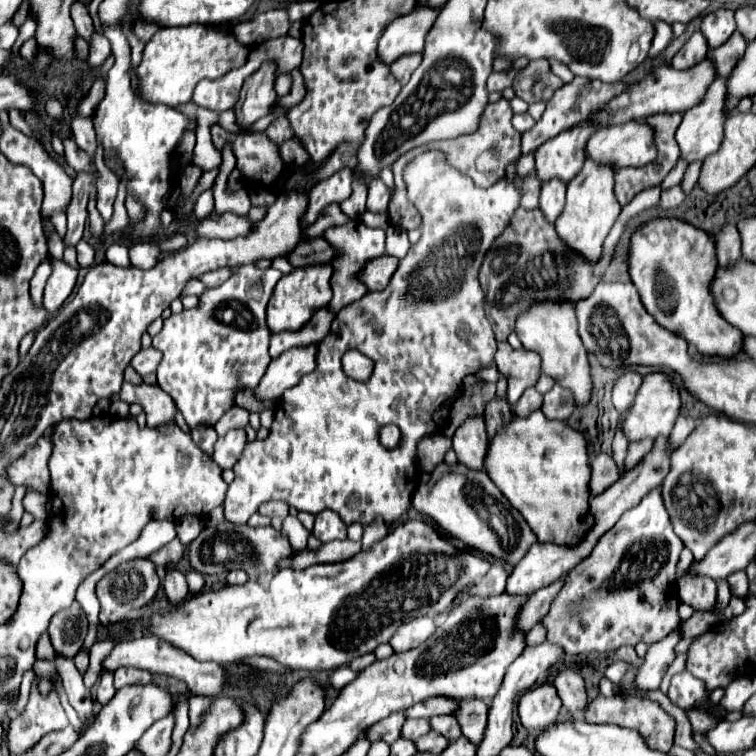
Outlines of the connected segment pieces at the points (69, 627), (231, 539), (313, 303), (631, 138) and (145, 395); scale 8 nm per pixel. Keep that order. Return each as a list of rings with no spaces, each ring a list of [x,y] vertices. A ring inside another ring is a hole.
[[[75,602],[67,610],[57,612],[51,618],[49,624],[49,634],[51,634],[51,644],[59,654],[65,654],[67,658],[77,656],[77,652],[83,646],[83,640],[87,636],[87,616],[81,610],[81,606]]]
[[[223,522],[215,528],[207,526],[201,534],[187,544],[187,556],[193,570],[201,574],[223,574],[233,568],[241,568],[249,574],[251,580],[261,578],[263,574],[275,572],[277,562],[289,558],[293,554],[287,538],[277,532],[273,526],[251,528],[251,526],[233,526],[231,522]]]
[[[313,264],[313,266],[303,266],[303,268],[293,268],[289,274],[283,274],[273,290],[273,296],[267,306],[267,324],[271,332],[281,332],[281,330],[299,330],[315,310],[323,308],[329,304],[333,292],[329,286],[331,278],[331,264]]]
[[[625,122],[601,128],[587,144],[587,156],[617,168],[645,166],[657,158],[655,130],[647,122]]]
[[[123,382],[119,398],[128,404],[141,404],[147,414],[147,426],[161,426],[175,420],[177,406],[173,398],[169,398],[169,394],[165,394],[165,390],[161,390],[157,384],[133,386],[129,382]]]

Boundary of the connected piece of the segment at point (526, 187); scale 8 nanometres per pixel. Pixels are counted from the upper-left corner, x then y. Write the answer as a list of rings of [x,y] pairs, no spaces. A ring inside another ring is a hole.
[[[531,176],[525,184],[523,184],[523,198],[521,198],[521,206],[527,210],[535,210],[537,202],[539,202],[539,192],[541,192],[541,180],[537,180],[535,176]]]

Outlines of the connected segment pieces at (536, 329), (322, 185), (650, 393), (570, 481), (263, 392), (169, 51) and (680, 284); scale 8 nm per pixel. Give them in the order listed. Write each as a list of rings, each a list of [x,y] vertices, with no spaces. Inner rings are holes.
[[[545,302],[545,306],[539,304],[529,308],[529,312],[521,314],[521,318],[517,320],[515,332],[523,342],[523,348],[541,354],[541,370],[547,376],[551,376],[559,386],[565,386],[567,390],[571,390],[577,404],[589,402],[591,390],[593,390],[591,366],[589,366],[587,350],[577,334],[575,310],[569,302],[563,302],[557,306],[551,302]]]
[[[349,168],[339,170],[327,180],[319,180],[315,186],[311,186],[307,196],[307,210],[301,216],[301,226],[309,226],[309,222],[315,222],[321,210],[329,204],[341,204],[351,196],[351,182],[353,172]]]
[[[651,372],[643,376],[641,390],[637,392],[637,398],[633,400],[631,412],[623,424],[625,436],[629,442],[637,442],[643,438],[657,438],[657,436],[669,436],[673,430],[673,422],[679,416],[681,408],[681,396],[679,396],[679,386],[671,380],[669,374],[665,372]]]
[[[535,410],[527,418],[513,418],[503,430],[495,434],[489,444],[489,454],[485,458],[485,470],[503,496],[525,516],[531,530],[537,534],[539,542],[555,542],[577,546],[585,538],[587,530],[593,526],[593,516],[589,514],[589,478],[591,466],[587,460],[587,442],[583,434],[573,430],[567,422],[549,420],[541,410]]]
[[[317,346],[293,348],[271,360],[259,386],[253,390],[259,400],[279,400],[281,394],[295,386],[303,374],[315,368]]]
[[[201,24],[189,26],[173,26],[159,28],[153,38],[145,44],[141,64],[129,68],[129,74],[139,80],[139,98],[149,104],[167,104],[181,106],[191,102],[193,90],[199,80],[209,78],[215,80],[229,70],[243,66],[249,54],[249,46],[239,44],[233,36],[221,34],[215,28],[207,28]]]
[[[651,220],[631,238],[629,274],[647,312],[667,330],[685,338],[705,356],[735,358],[745,334],[731,326],[713,302],[711,282],[717,272],[715,242],[707,232],[681,220]]]

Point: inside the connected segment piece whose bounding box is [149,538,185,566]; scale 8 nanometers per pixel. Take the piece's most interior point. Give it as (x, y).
(172, 552)

